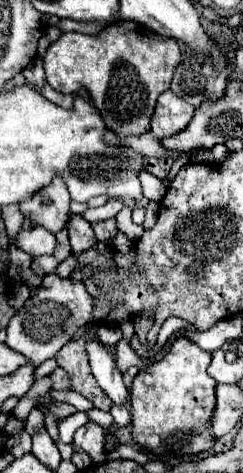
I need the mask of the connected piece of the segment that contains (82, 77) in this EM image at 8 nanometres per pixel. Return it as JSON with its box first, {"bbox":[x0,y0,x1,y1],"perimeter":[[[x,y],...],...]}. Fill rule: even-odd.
{"bbox":[44,21,182,137],"perimeter":[[[116,21],[104,27],[96,35],[86,35],[76,31],[62,33],[60,39],[54,41],[44,55],[44,71],[46,71],[46,81],[60,93],[76,95],[80,89],[86,89],[96,109],[104,117],[108,129],[114,131],[118,137],[126,137],[126,135],[142,135],[144,131],[148,131],[150,113],[154,113],[156,99],[160,93],[170,89],[170,81],[180,63],[180,57],[182,53],[174,39],[162,39],[152,31],[144,31],[142,27],[130,21],[126,21],[120,27],[120,21]]]}

